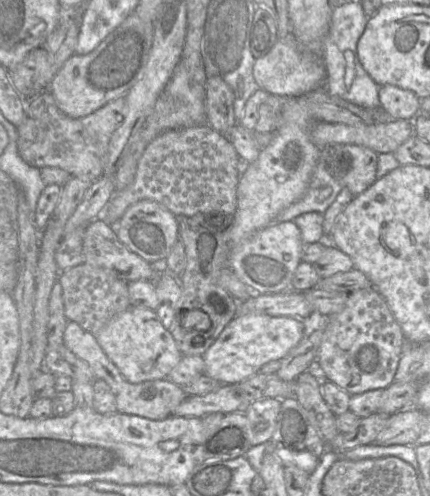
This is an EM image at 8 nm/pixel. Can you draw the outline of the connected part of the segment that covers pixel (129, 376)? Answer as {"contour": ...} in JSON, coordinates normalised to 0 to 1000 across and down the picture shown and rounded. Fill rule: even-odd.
{"contour":[[[300,619],[263,639],[219,679],[281,756],[307,774],[384,764],[426,718],[360,627],[342,621]]]}

